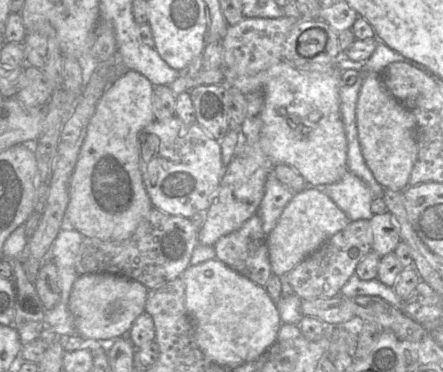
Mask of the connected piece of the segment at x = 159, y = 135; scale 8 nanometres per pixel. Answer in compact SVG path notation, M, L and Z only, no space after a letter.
M177 116L153 121L142 130L139 141L140 170L154 208L188 219L209 208L225 169L220 142L211 138L197 122L187 125Z

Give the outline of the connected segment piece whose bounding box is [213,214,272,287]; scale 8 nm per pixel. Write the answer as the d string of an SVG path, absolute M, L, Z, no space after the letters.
M257 214L238 230L219 238L213 245L216 259L232 270L264 287L272 270L267 235Z

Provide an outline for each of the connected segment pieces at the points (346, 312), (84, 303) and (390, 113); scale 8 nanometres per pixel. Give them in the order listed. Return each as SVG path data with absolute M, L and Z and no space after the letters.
M340 294L326 299L302 300L301 309L304 316L318 318L327 325L343 325L356 317L352 299Z
M108 273L78 275L68 307L77 335L95 341L127 336L135 319L145 312L148 289L138 281Z
M362 73L363 82L356 103L356 127L361 152L377 182L392 191L404 191L417 160L417 124L415 116L384 86L381 74Z

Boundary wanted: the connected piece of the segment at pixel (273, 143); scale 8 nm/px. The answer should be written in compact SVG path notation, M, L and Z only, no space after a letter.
M283 59L252 76L225 72L225 84L242 94L263 92L263 126L259 144L272 165L292 167L312 187L336 183L349 171L348 144L340 115L341 73L334 67L331 72L302 74Z

